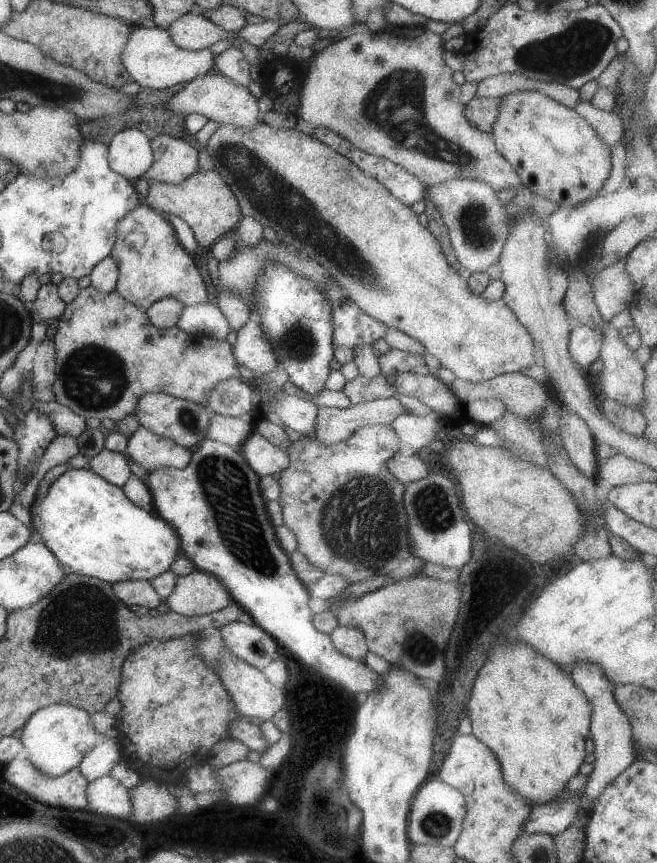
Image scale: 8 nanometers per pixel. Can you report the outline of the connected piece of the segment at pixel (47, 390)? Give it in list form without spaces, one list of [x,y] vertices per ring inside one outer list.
[[[43,339],[32,359],[29,370],[32,373],[31,378],[31,396],[37,402],[53,402],[53,382],[55,380],[55,352],[53,342]]]

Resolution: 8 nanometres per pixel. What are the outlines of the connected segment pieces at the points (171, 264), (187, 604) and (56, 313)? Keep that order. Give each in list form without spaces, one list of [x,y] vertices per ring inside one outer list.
[[[138,203],[115,222],[115,242],[109,258],[117,266],[115,290],[130,304],[143,311],[161,298],[173,298],[183,306],[208,302],[205,284],[191,256],[178,243],[176,234],[166,218],[155,210]]]
[[[194,569],[189,575],[177,577],[166,599],[170,613],[193,617],[221,610],[230,602],[231,597],[227,588],[215,576]]]
[[[43,284],[37,290],[30,310],[30,318],[37,319],[45,326],[58,323],[61,314],[65,311],[65,302],[61,301],[57,293],[57,285]]]

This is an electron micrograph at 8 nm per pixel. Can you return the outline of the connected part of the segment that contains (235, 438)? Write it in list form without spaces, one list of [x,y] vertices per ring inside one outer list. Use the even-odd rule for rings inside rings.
[[[216,411],[211,412],[206,438],[238,449],[251,432],[250,424],[238,417],[227,417]]]

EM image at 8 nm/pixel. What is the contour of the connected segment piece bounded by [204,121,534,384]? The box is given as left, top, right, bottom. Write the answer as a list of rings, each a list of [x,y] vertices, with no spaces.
[[[259,121],[255,126],[247,130],[233,128],[229,125],[220,125],[209,136],[204,149],[211,157],[214,170],[231,190],[231,194],[235,196],[242,217],[253,218],[261,226],[273,229],[281,243],[301,252],[301,255],[313,262],[317,262],[319,266],[323,266],[327,276],[344,290],[346,298],[355,304],[363,314],[367,314],[369,318],[383,324],[383,326],[399,330],[415,340],[415,342],[419,342],[423,346],[424,354],[435,356],[435,359],[439,360],[441,367],[449,370],[457,379],[478,384],[505,373],[519,373],[524,368],[534,364],[532,339],[502,300],[487,301],[480,297],[481,294],[471,292],[467,288],[465,276],[457,274],[457,271],[447,263],[437,240],[431,235],[427,227],[419,224],[418,216],[413,213],[410,206],[396,200],[387,191],[387,188],[383,187],[383,184],[361,172],[357,166],[353,165],[347,158],[337,154],[337,152],[333,152],[329,146],[319,143],[312,136],[299,134],[299,132],[295,132],[295,129],[271,128],[271,126],[264,124],[263,121]]]

